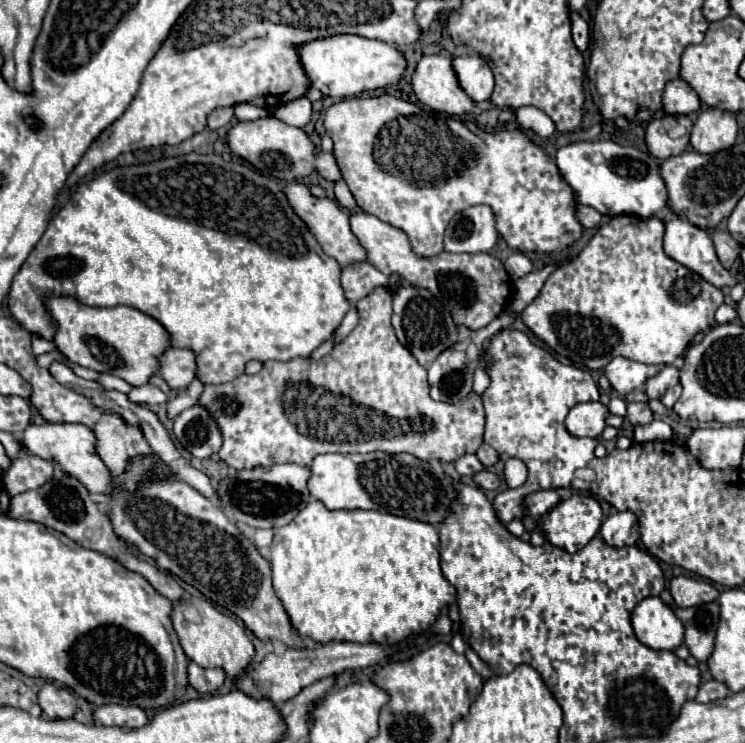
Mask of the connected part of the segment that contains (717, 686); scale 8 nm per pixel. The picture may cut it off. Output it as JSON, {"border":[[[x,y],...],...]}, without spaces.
{"border":[[[709,680],[705,684],[699,686],[699,692],[695,696],[697,702],[713,702],[713,700],[719,700],[719,698],[725,698],[729,694],[729,688],[723,684],[723,682],[717,682],[717,680]]]}

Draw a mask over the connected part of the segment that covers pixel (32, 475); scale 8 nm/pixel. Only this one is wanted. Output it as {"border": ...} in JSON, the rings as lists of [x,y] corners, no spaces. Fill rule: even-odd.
{"border":[[[27,454],[15,458],[9,470],[3,476],[3,484],[11,496],[21,494],[25,490],[33,490],[45,482],[45,478],[53,478],[53,462],[43,460],[35,454]]]}

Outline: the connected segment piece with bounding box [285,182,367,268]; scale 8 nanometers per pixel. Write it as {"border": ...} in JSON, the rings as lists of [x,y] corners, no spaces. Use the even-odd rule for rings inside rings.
{"border":[[[291,182],[285,188],[285,196],[289,198],[289,204],[293,206],[293,210],[297,210],[297,216],[309,226],[309,230],[315,234],[319,246],[323,248],[323,252],[331,258],[335,258],[339,262],[341,268],[347,268],[351,264],[357,262],[365,262],[367,260],[367,250],[359,244],[359,240],[355,238],[355,234],[349,228],[349,210],[343,210],[337,206],[337,202],[329,200],[329,198],[313,198],[309,194],[309,188],[301,182]]]}

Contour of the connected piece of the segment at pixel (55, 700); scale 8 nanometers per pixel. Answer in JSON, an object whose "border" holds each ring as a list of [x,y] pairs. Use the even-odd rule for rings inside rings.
{"border":[[[51,682],[39,690],[39,706],[47,718],[73,718],[77,710],[75,696],[67,688],[59,688]]]}

